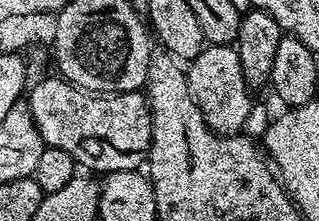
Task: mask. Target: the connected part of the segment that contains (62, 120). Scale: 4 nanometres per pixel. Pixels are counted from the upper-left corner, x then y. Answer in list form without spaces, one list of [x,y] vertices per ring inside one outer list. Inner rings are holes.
[[[61,76],[53,77],[35,86],[33,83],[28,90],[30,114],[46,146],[68,152],[79,167],[87,166],[101,172],[137,170],[147,161],[152,140],[152,116],[145,93],[133,90],[127,94],[99,94],[80,90]]]

